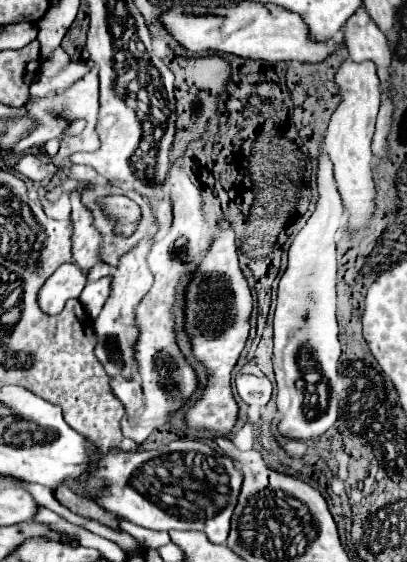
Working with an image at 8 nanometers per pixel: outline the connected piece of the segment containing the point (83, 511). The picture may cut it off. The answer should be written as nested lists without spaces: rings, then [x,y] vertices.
[[[68,483],[66,485],[60,485],[54,491],[54,497],[60,501],[60,505],[68,507],[72,513],[76,513],[80,517],[90,517],[90,519],[94,519],[94,521],[98,521],[98,523],[102,523],[102,525],[106,525],[110,529],[120,531],[120,519],[118,519],[118,515],[114,515],[108,509],[100,507],[98,501],[74,493]]]

